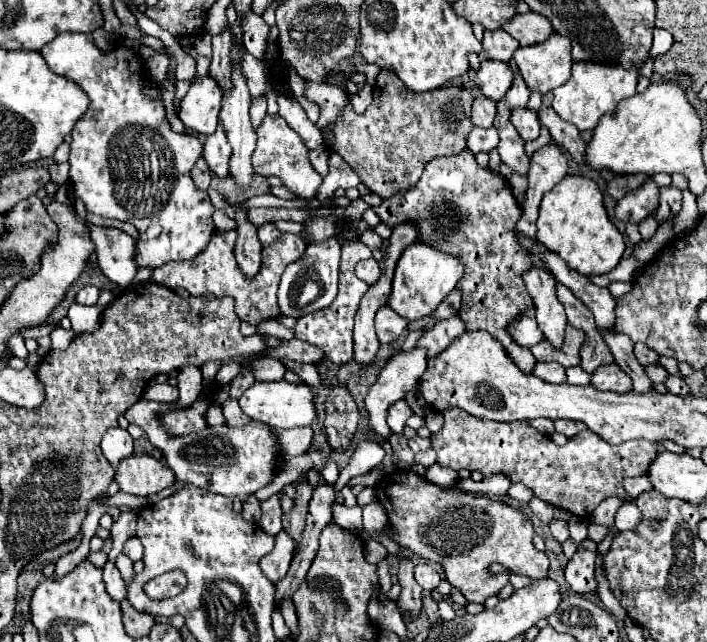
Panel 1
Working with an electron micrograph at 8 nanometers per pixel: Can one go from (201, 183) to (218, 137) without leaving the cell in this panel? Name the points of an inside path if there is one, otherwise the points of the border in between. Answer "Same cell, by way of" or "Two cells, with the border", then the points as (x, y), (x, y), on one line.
Two cells, with the border (202, 157), (207, 161), (207, 164), (209, 165), (209, 168), (212, 170), (214, 176)

